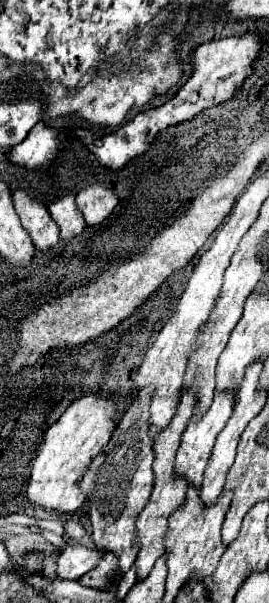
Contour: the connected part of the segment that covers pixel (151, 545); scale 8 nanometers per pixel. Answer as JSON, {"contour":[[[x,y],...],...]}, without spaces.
{"contour":[[[189,391],[177,405],[177,413],[175,417],[171,419],[169,427],[165,431],[155,431],[153,433],[153,451],[155,451],[155,463],[153,463],[153,473],[155,473],[155,483],[153,483],[153,493],[145,505],[145,509],[139,513],[137,517],[137,523],[135,523],[135,547],[139,549],[137,553],[137,561],[135,561],[135,567],[137,567],[137,581],[145,579],[145,575],[149,575],[149,571],[153,569],[155,561],[165,553],[165,547],[163,547],[163,539],[167,535],[167,519],[173,511],[181,509],[183,503],[185,503],[185,495],[187,495],[187,483],[181,481],[181,477],[175,477],[173,475],[173,463],[175,463],[175,451],[179,447],[179,441],[181,441],[181,433],[185,431],[191,415],[193,415],[193,403],[195,403],[195,393]]]}

